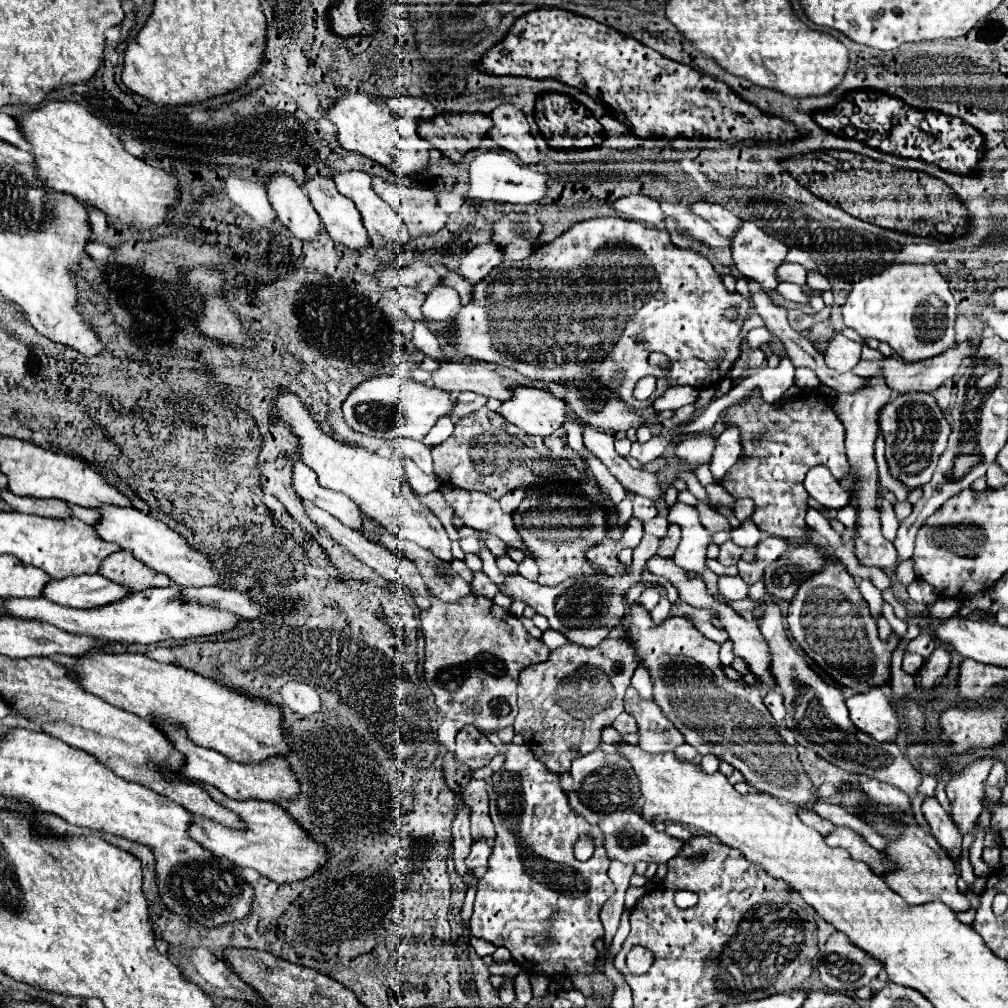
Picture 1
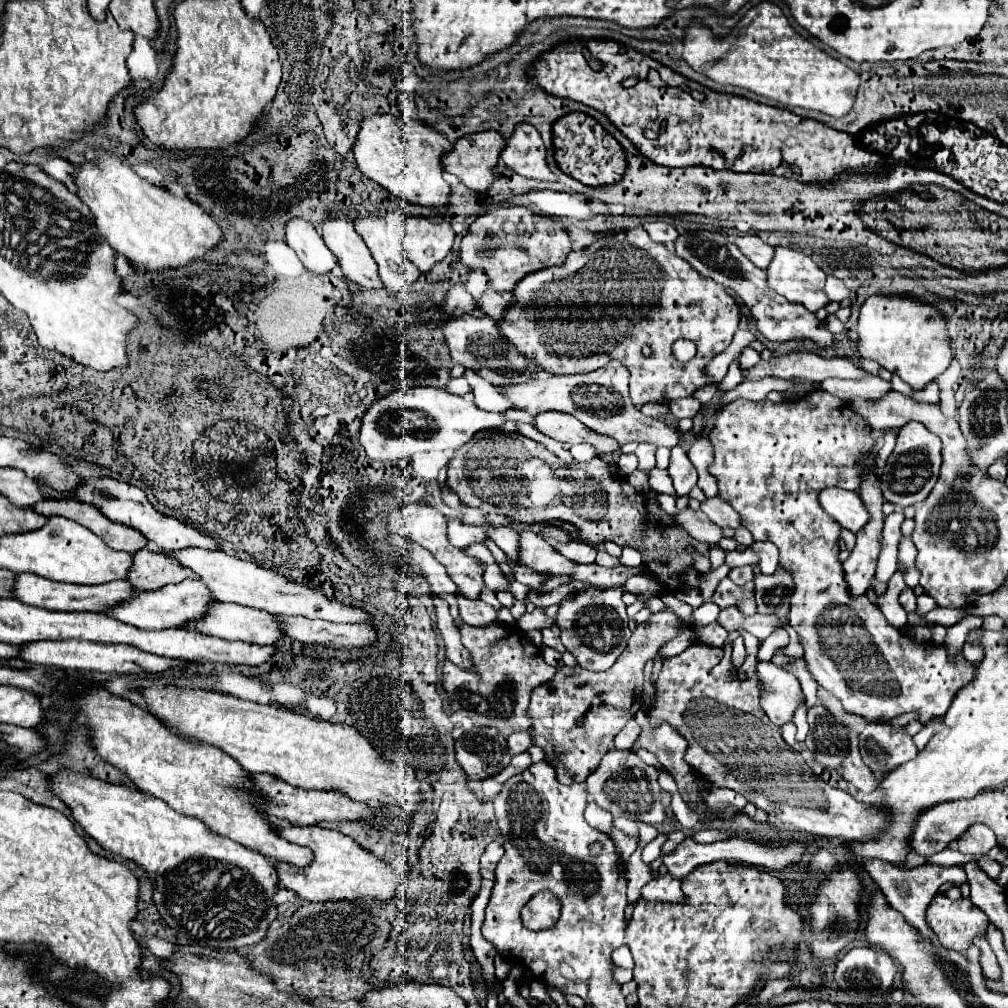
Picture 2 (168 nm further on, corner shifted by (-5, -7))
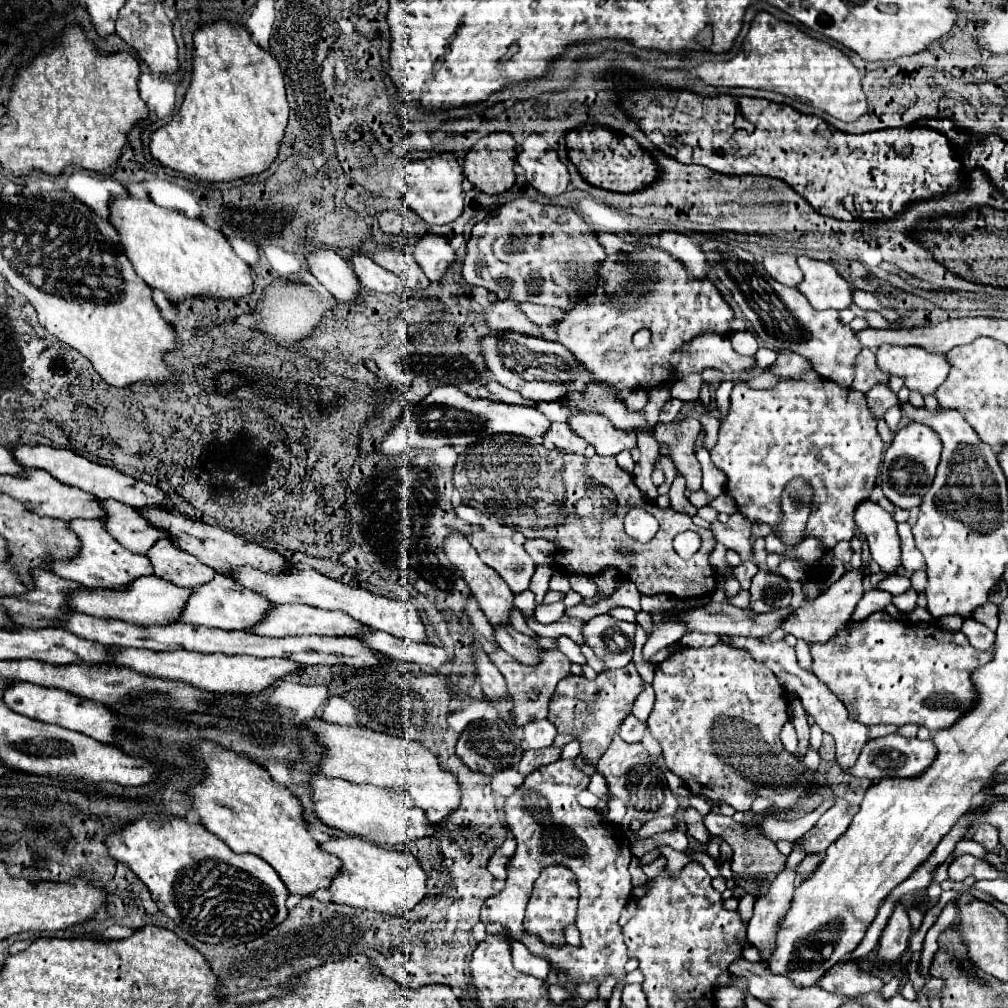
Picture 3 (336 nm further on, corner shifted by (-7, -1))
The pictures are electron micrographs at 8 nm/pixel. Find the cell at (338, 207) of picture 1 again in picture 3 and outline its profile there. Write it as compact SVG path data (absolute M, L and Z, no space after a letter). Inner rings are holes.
M355 254L351 258L351 264L353 264L353 270L355 270L357 278L361 280L361 284L367 290L385 292L385 294L395 294L397 292L397 278L395 278L395 274L383 270L371 258L361 256L361 254Z

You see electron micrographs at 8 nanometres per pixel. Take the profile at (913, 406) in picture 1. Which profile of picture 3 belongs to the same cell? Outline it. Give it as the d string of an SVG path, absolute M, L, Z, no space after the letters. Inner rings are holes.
M911 422L909 426L901 428L895 434L893 444L885 452L885 460L883 460L883 468L881 468L881 476L879 476L883 494L897 508L911 510L911 508L919 506L935 478L939 456L941 456L941 442L939 442L939 436L929 426Z

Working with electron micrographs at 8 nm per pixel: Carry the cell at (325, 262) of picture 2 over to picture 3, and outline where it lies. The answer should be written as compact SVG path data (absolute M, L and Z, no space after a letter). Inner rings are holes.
M321 248L307 254L307 264L311 274L319 280L321 286L325 286L331 296L337 302L357 302L361 296L359 280L353 272L353 268L335 252L329 248Z

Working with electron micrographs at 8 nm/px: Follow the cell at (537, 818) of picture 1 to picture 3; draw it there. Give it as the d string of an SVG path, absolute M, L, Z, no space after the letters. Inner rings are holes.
M557 760L553 764L541 766L537 768L533 774L529 774L523 782L521 788L515 790L513 796L509 796L505 800L505 814L507 814L507 824L509 830L513 832L515 840L517 840L517 850L515 856L511 858L509 866L507 866L507 886L503 892L499 892L497 896L489 898L483 904L481 910L481 922L483 924L491 924L497 922L501 924L511 936L519 938L531 954L545 958L553 970L561 970L569 976L575 976L579 980L597 980L603 982L603 978L607 974L613 974L617 980L621 980L625 976L625 964L629 960L627 956L627 946L623 942L623 932L619 926L619 914L623 910L623 906L631 900L631 874L629 874L629 864L631 864L631 848L629 848L629 840L627 834L617 828L615 824L609 822L609 830L603 824L603 816L597 810L589 810L579 806L577 802L577 794L581 790L585 790L589 786L589 776L583 774L573 760ZM555 862L563 862L569 870L573 870L577 874L577 884L579 884L579 912L577 912L577 930L581 932L581 946L547 946L545 942L541 942L535 936L525 934L523 930L523 912L525 906L531 898L531 890L533 890L533 882L537 880L537 876L541 874L541 870L545 866L551 866Z

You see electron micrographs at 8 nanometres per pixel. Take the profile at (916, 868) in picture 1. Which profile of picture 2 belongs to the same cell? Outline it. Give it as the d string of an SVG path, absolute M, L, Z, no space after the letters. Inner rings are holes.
M941 892L927 908L927 924L945 948L965 952L973 936L985 932L987 916L969 898L953 902L945 892Z

